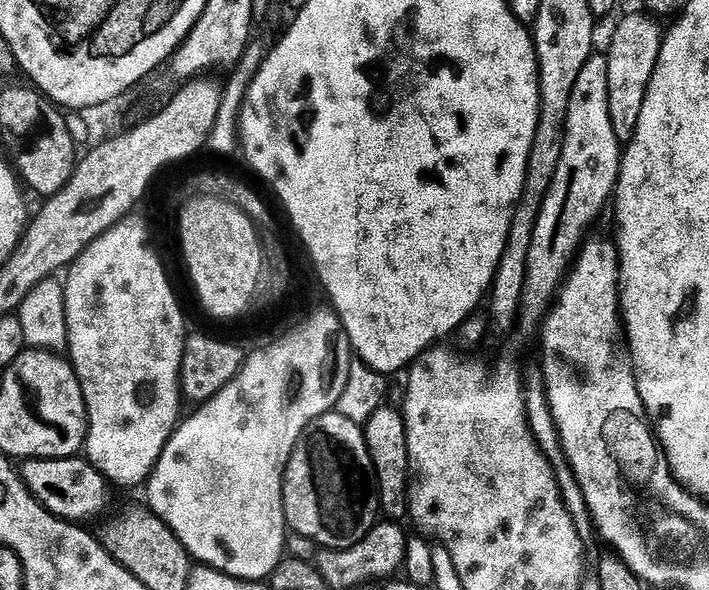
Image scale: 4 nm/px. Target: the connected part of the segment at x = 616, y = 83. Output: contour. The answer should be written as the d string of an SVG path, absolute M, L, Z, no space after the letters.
M651 15L628 16L612 32L612 41L608 44L606 55L608 58L608 105L610 106L610 126L614 126L614 138L620 145L632 143L634 134L638 130L638 118L642 114L642 102L646 102L646 90L650 86L650 78L654 74L654 66L658 62L660 45L662 43L662 28Z

